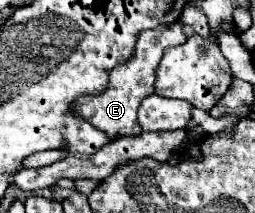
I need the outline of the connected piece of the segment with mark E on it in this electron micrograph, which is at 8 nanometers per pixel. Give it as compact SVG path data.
M175 23L141 31L137 35L133 55L125 63L119 63L117 67L113 67L113 71L109 71L109 85L97 95L87 95L87 93L79 95L73 103L75 113L81 119L89 121L93 127L109 133L111 139L123 137L123 135L139 135L141 127L137 125L137 107L147 95L153 93L155 69L163 57L163 51L165 47L181 45L185 39L187 37L181 33L181 25L175 25Z

